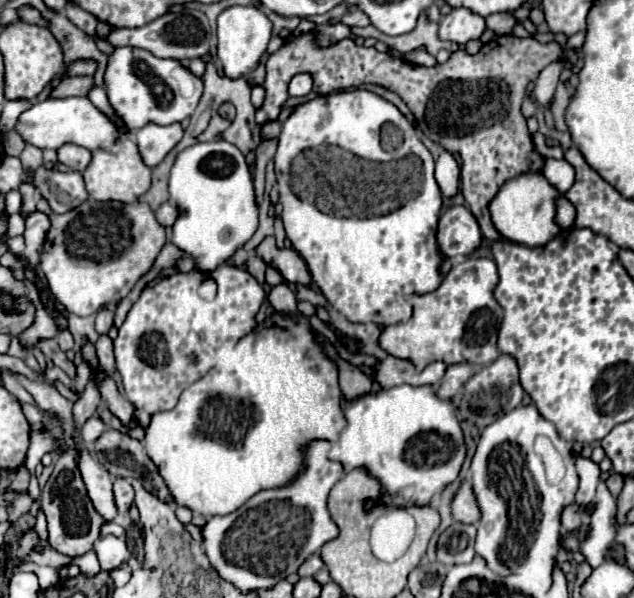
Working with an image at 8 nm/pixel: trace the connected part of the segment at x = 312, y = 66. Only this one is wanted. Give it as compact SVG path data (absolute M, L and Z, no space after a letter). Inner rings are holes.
M310 31L294 37L268 57L264 81L266 101L262 109L256 111L256 121L258 125L264 125L270 119L278 119L280 107L286 101L288 83L296 73L310 73L318 95L358 87L362 83L392 89L410 107L428 139L440 143L450 153L460 155L464 201L474 213L482 235L488 241L494 241L502 237L490 221L488 203L496 195L498 187L520 173L540 171L544 167L544 159L536 153L526 119L520 113L526 85L536 81L540 71L560 57L562 47L556 41L542 45L534 37L518 39L514 35L502 35L484 43L476 55L468 55L464 49L458 49L442 65L414 67L374 47L356 45L354 39L342 39L322 47Z

